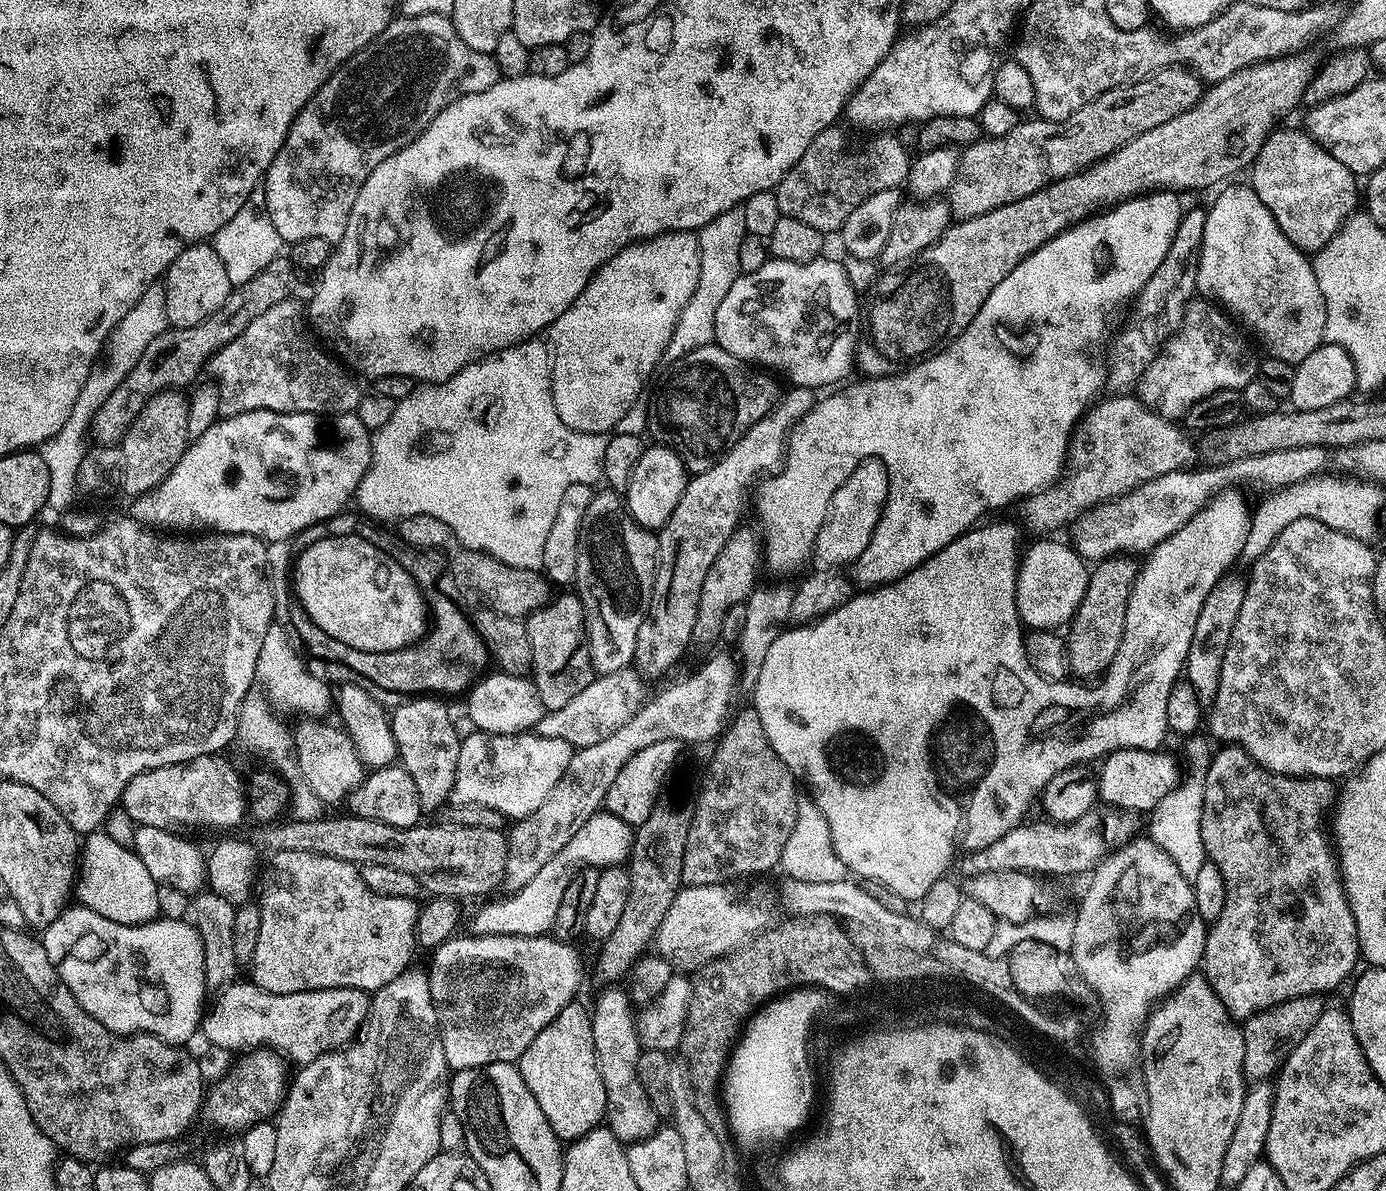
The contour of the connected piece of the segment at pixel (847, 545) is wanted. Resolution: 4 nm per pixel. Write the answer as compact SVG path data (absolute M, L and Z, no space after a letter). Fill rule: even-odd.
M875 458L862 460L860 465L852 469L849 476L844 477L842 486L838 486L838 490L834 490L832 501L828 504L828 513L824 516L822 526L816 535L816 541L812 547L812 556L820 559L825 569L840 570L845 566L851 566L856 563L857 558L862 554L862 550L866 550L866 546L870 546L870 538L874 534L874 526L878 526L878 518L882 515L882 493L886 488L886 473L883 463Z

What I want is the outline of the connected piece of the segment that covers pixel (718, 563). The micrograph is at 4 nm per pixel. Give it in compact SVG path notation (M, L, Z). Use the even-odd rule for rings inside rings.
M737 527L726 546L718 550L718 558L714 558L714 566L710 566L702 582L702 594L698 594L698 618L694 618L693 641L719 641L726 610L730 610L730 606L745 603L748 595L757 587L756 571L762 568L762 542L755 527L744 527Z

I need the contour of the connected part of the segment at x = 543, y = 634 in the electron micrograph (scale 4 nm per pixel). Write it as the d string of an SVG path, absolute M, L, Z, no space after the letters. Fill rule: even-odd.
M579 595L560 596L549 599L544 607L527 617L532 650L532 671L530 679L536 685L538 696L542 698L545 712L559 710L566 706L570 698L575 698L598 673L592 664L591 650L588 648L588 631L584 627L584 604Z

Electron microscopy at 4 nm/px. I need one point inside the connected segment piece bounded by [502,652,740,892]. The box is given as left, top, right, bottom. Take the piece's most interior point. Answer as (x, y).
(696, 709)

